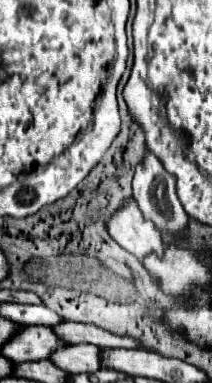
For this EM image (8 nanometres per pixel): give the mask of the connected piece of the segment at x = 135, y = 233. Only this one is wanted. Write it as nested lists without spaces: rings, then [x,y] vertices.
[[[132,196],[112,212],[110,220],[106,220],[106,228],[108,234],[138,260],[144,260],[144,256],[152,252],[162,254],[164,242],[160,232],[156,232],[152,220],[144,220],[144,214]]]

